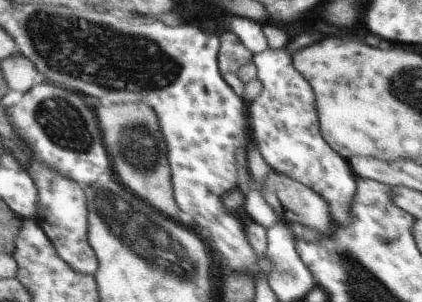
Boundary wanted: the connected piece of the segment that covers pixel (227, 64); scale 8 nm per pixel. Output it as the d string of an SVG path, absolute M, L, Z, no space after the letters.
M230 35L232 39L226 39L226 43L220 47L219 65L222 76L228 85L239 95L245 93L244 83L240 81L237 71L240 67L246 65L246 49L245 45L238 43L238 39L234 40L234 35Z

